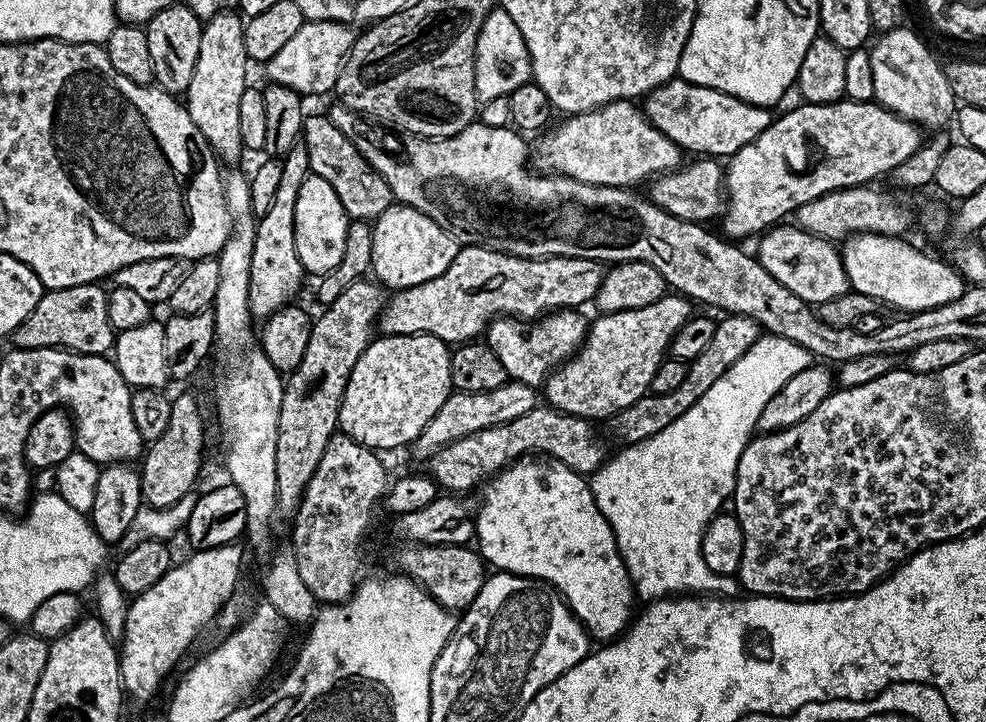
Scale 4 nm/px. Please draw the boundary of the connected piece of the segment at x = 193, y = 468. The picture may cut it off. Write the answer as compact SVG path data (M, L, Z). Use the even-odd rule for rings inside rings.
M184 392L172 400L170 422L162 438L151 441L142 456L140 474L140 499L149 508L169 508L182 498L193 495L192 487L200 476L204 460L204 412L200 404Z

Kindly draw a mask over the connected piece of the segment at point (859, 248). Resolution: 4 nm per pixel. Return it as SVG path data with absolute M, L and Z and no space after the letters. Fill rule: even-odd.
M861 232L843 241L844 269L851 291L866 294L881 305L889 304L892 308L901 308L899 311L904 314L930 310L934 306L946 306L948 302L954 302L963 294L966 281L949 261L947 264L936 256L927 256L906 241L907 239L899 236L880 236L876 232Z

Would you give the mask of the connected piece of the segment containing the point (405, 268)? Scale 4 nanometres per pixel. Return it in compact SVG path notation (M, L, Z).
M393 202L374 221L372 237L374 254L370 272L388 290L418 286L422 282L430 282L430 278L438 278L438 274L442 274L446 266L454 262L458 251L456 239L446 230L442 230L438 222L399 202Z

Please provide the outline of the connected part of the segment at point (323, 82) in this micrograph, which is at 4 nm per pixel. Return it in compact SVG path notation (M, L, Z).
M333 20L305 21L298 33L294 34L273 58L265 61L266 80L293 89L301 96L331 93L335 89L340 67L355 44L357 35L357 31L349 25Z

